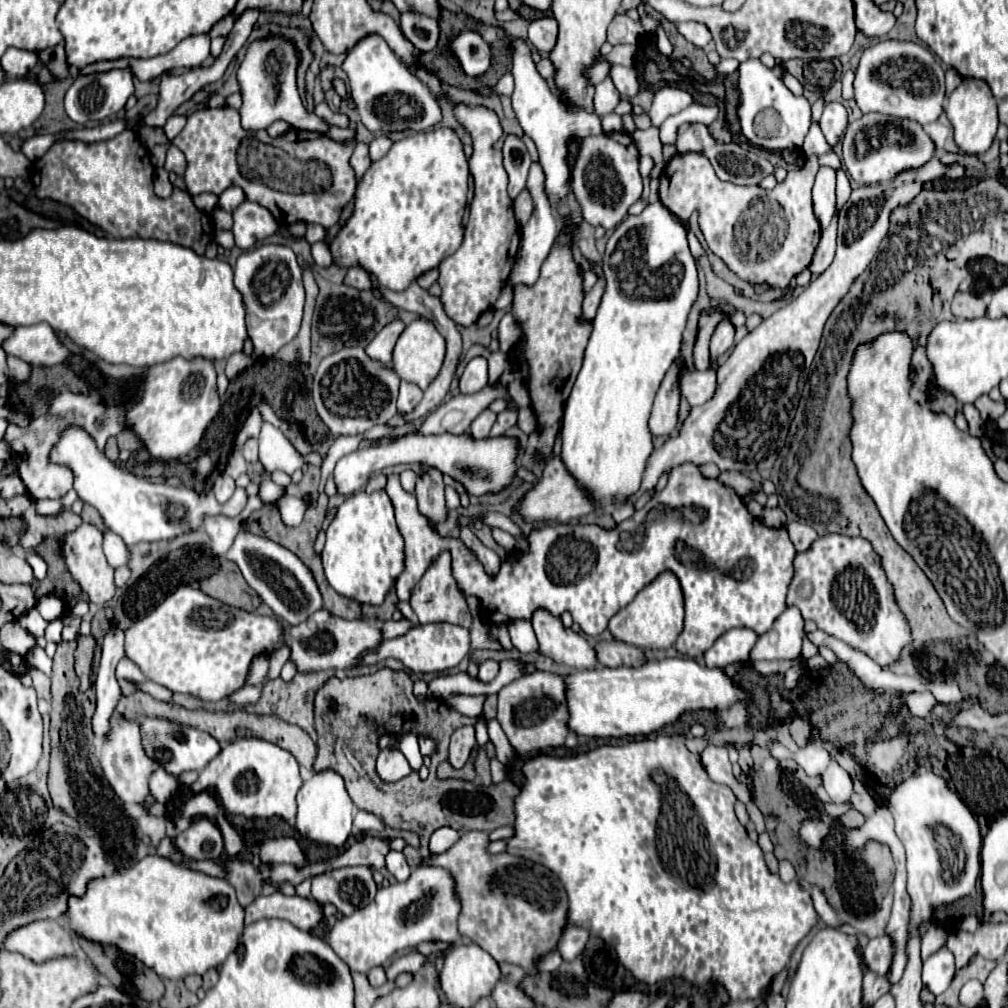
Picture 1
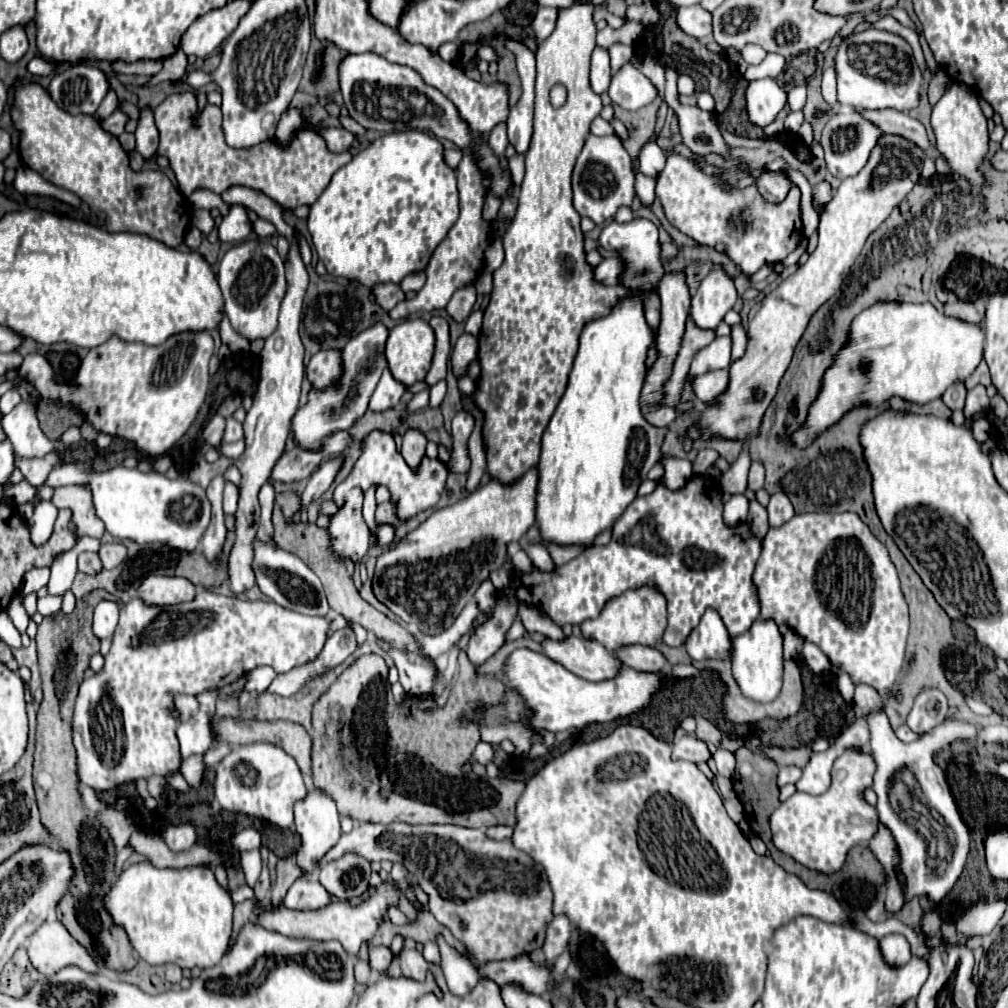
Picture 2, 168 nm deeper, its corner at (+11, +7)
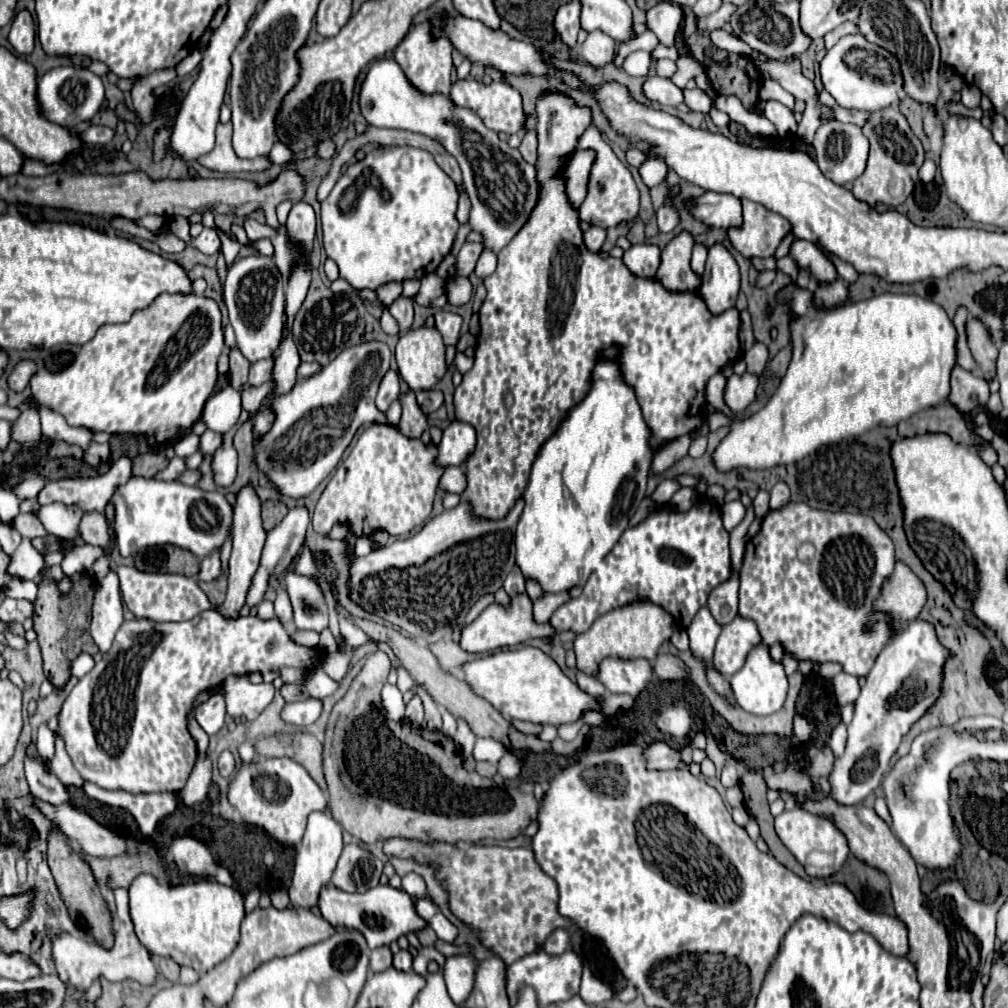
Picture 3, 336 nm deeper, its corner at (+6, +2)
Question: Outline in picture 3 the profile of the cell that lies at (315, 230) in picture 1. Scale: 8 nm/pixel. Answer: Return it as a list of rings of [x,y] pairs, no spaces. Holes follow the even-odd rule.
[[[379,146],[373,152],[369,152],[363,160],[351,164],[337,180],[335,188],[331,194],[321,202],[321,228],[323,228],[323,246],[327,252],[327,258],[335,260],[339,266],[339,276],[347,280],[355,290],[377,290],[379,286],[387,282],[403,282],[403,280],[413,280],[413,278],[425,278],[427,274],[435,272],[437,266],[443,262],[443,258],[451,252],[455,234],[457,234],[457,220],[455,220],[455,210],[457,210],[457,186],[455,182],[437,166],[435,158],[431,152],[421,150],[421,148],[411,148],[411,146]]]

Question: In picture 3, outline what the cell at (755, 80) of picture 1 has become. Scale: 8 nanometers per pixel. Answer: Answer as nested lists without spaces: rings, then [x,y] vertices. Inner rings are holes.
[[[767,100],[765,108],[763,108],[763,114],[777,126],[781,138],[793,136],[793,134],[797,132],[797,122],[795,122],[793,114],[791,114],[781,102],[777,102],[777,100]]]

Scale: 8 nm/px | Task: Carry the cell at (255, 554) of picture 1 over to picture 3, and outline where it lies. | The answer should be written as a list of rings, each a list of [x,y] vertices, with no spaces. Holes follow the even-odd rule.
[[[293,568],[283,576],[293,604],[293,622],[299,630],[323,632],[329,626],[329,606],[319,584],[311,576],[299,576]]]

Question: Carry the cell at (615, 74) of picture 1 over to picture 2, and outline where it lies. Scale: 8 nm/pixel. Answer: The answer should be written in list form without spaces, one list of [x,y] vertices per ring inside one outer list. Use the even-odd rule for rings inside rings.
[[[626,63],[616,75],[612,75],[608,95],[616,105],[636,111],[652,103],[658,97],[658,89],[632,63]]]

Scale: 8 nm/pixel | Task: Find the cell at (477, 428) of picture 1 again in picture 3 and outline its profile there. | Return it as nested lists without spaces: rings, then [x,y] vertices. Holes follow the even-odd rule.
[[[453,420],[443,430],[437,464],[463,466],[473,452],[475,452],[475,428],[467,422]]]

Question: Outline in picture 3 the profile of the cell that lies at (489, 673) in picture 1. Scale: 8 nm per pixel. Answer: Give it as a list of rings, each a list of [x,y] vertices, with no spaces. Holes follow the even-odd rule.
[[[517,594],[511,598],[509,606],[503,606],[497,602],[487,606],[473,624],[463,628],[459,646],[467,652],[483,654],[483,652],[493,652],[497,648],[505,648],[505,646],[511,648],[511,646],[517,646],[517,644],[529,640],[529,638],[543,638],[543,636],[553,638],[553,628],[549,626],[549,622],[547,624],[535,624],[533,614],[531,614],[531,598],[527,594]]]

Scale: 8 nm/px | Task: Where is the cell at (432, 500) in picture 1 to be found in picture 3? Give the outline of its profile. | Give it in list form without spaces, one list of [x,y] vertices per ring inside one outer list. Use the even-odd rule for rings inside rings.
[[[401,394],[403,402],[403,416],[399,422],[399,432],[407,438],[421,438],[421,434],[427,430],[427,416],[421,412],[421,408],[415,402],[415,394]]]

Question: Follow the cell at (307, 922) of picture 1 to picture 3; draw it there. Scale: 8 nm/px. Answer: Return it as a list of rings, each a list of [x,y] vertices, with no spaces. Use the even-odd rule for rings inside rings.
[[[327,884],[319,892],[317,908],[323,914],[323,918],[327,918],[333,926],[359,930],[365,936],[365,940],[369,942],[371,950],[377,946],[383,946],[383,944],[391,944],[399,936],[403,936],[407,932],[421,930],[427,926],[425,920],[421,920],[421,916],[417,916],[415,906],[413,906],[413,898],[407,896],[403,890],[391,888],[389,884],[371,888],[365,894],[341,892],[339,888],[333,888],[333,884]]]

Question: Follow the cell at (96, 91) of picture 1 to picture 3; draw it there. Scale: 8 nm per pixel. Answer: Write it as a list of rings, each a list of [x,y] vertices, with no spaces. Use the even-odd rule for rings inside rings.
[[[59,66],[59,68],[53,68],[51,72],[47,72],[43,78],[39,78],[37,96],[39,96],[41,112],[49,120],[71,128],[79,122],[91,120],[99,112],[99,108],[103,106],[103,100],[105,100],[105,88],[103,88],[101,78],[87,68]]]

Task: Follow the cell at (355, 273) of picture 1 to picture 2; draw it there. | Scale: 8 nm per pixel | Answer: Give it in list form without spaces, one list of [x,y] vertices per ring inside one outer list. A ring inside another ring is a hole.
[[[380,283],[372,287],[372,293],[376,295],[376,303],[384,309],[390,311],[392,307],[396,307],[400,301],[404,301],[404,291],[400,289],[398,283]]]

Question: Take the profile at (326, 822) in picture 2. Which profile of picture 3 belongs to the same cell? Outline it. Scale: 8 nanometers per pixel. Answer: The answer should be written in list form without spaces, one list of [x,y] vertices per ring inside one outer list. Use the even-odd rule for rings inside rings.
[[[311,812],[305,836],[303,836],[297,856],[295,856],[293,882],[289,886],[289,898],[291,898],[293,906],[311,908],[317,904],[317,892],[321,890],[321,886],[325,886],[331,880],[331,874],[341,856],[341,850],[343,850],[341,824],[333,816],[329,816],[329,812]]]

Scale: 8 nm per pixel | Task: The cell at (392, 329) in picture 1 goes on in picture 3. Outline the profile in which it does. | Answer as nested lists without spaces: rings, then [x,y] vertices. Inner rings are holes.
[[[371,340],[345,348],[331,364],[311,378],[297,382],[295,388],[273,400],[277,420],[273,428],[255,444],[255,466],[263,470],[277,490],[291,498],[305,498],[329,476],[343,452],[363,424],[389,424],[377,412],[375,396],[391,364],[391,350],[385,342]]]

